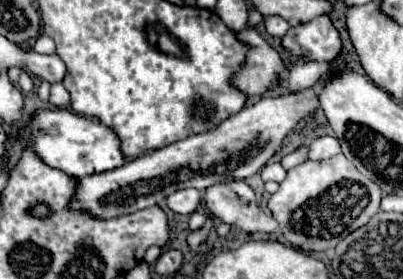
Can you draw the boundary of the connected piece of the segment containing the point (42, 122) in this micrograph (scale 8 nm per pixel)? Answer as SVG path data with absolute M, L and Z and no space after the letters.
M36 109L30 119L30 143L32 143L32 151L48 167L60 169L66 175L76 179L84 175L94 175L100 171L110 171L124 163L120 141L110 131L110 127L66 109L54 109L54 111Z

